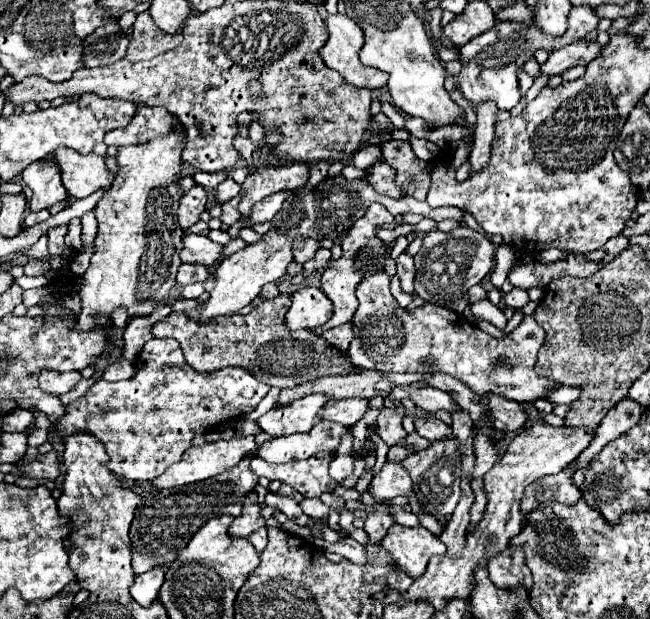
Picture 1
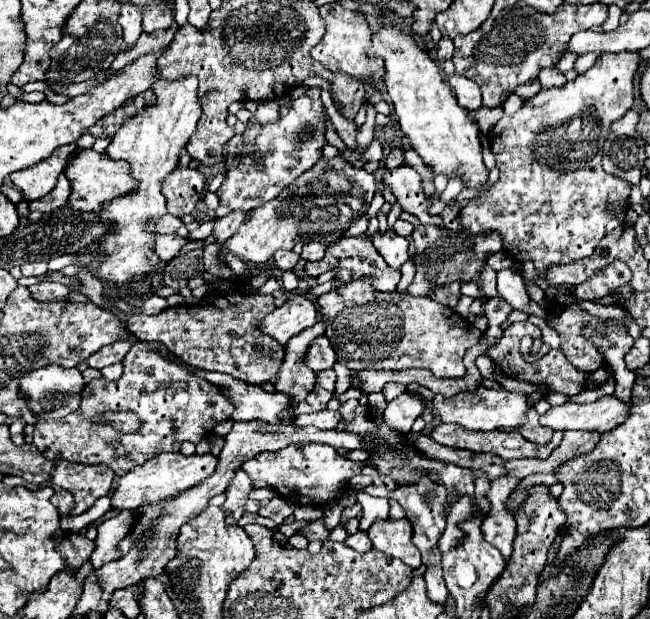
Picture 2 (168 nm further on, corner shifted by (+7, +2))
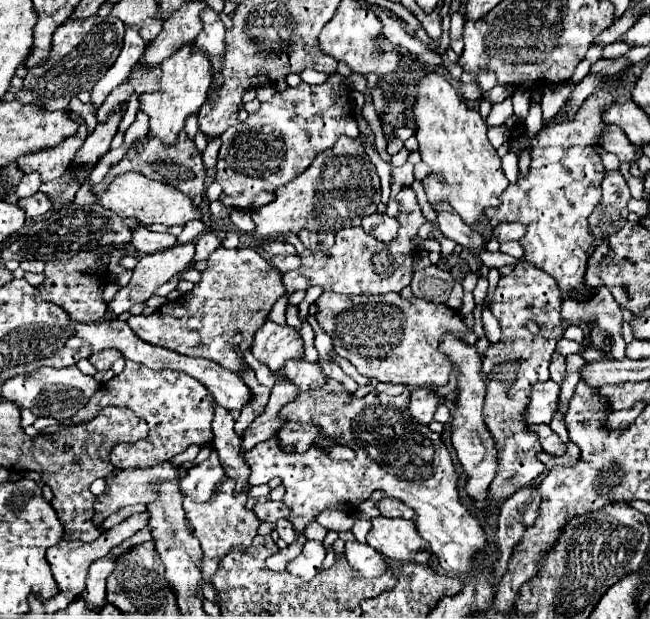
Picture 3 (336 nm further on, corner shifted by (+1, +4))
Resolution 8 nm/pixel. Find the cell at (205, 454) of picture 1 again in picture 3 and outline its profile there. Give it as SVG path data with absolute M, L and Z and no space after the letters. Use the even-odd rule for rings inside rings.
M164 462L152 468L130 468L120 470L112 478L106 478L106 490L96 496L94 502L94 526L100 526L110 514L114 514L120 506L130 504L148 504L156 498L152 492L154 480L172 480L178 476L178 468Z

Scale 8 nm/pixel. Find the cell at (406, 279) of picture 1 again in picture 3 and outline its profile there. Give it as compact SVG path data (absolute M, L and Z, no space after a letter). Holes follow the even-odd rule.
M374 212L372 216L366 216L366 220L362 220L362 228L366 234L370 234L382 242L390 242L398 234L398 220L390 218L388 214Z

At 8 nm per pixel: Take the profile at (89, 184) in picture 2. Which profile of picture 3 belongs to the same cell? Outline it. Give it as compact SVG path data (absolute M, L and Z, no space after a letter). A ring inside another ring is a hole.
M138 172L120 174L106 192L98 194L98 200L104 208L110 208L122 218L136 218L140 224L164 224L164 226L184 226L190 220L202 220L202 210L174 186L150 180Z

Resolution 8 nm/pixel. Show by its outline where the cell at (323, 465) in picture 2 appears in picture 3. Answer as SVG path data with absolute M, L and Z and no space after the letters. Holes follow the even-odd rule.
M326 380L322 388L302 392L294 404L282 408L286 422L318 424L322 436L352 448L356 458L352 462L338 462L328 458L320 448L310 448L304 454L282 452L276 438L256 444L244 454L251 470L249 485L265 484L276 476L282 478L286 488L284 504L290 508L288 522L292 522L296 530L296 542L272 554L266 560L266 568L282 572L286 564L298 556L306 542L304 528L314 522L322 510L330 508L352 514L352 508L368 500L374 490L382 490L386 498L400 500L416 512L416 528L420 536L430 542L432 554L446 574L460 576L470 572L472 558L478 556L476 552L486 550L486 532L460 502L458 474L440 434L410 416L408 400L410 390L406 386L378 384L364 398L356 398L340 382Z

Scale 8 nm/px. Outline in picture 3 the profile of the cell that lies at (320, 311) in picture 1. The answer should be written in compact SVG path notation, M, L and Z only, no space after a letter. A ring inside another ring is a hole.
M266 320L254 336L252 354L270 370L280 370L288 360L298 360L298 356L304 356L302 338L294 328L278 326Z

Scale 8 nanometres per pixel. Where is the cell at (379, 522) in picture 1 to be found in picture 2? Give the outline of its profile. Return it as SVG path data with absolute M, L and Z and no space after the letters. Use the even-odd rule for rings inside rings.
M358 530L358 532L352 534L352 536L348 536L348 538L346 538L346 544L348 544L350 548L358 550L358 552L368 552L368 550L372 548L372 542L370 542L370 538L368 538L368 532L362 532L362 530Z

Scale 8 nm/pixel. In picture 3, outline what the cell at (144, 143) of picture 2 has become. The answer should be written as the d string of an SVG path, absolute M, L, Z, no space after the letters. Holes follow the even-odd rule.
M194 42L182 46L174 56L166 58L162 66L162 78L160 78L160 90L158 92L146 92L140 96L142 112L150 116L150 136L160 138L164 144L174 144L178 138L178 132L184 128L184 120L190 114L196 114L198 108L206 102L206 92L212 84L212 66L210 60L204 54L192 54Z

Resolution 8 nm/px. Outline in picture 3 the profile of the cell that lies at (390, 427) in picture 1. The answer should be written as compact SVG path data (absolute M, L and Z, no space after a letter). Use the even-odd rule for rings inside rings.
M414 388L410 396L410 414L420 424L430 424L438 408L438 394L430 388Z

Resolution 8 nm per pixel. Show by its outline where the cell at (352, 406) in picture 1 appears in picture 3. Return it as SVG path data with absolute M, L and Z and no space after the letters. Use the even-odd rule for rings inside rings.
M284 424L282 430L278 432L278 442L280 450L296 450L296 452L306 452L312 440L318 438L318 426L314 424Z

